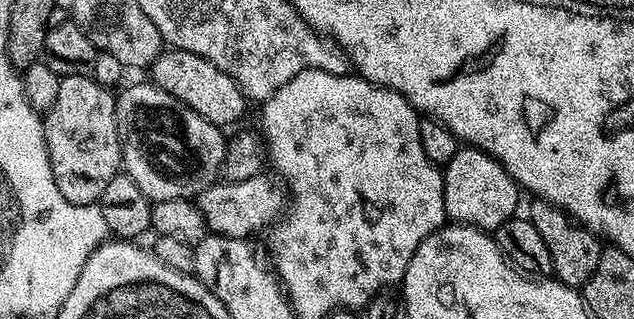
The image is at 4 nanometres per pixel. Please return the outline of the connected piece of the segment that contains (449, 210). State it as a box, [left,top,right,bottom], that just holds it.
[444,145,522,233]

